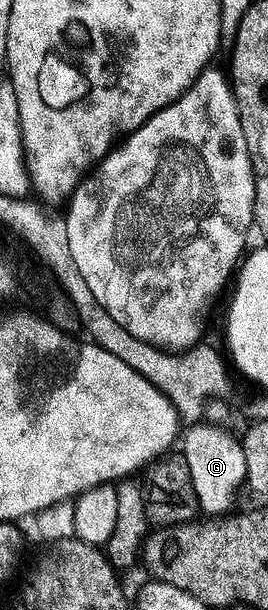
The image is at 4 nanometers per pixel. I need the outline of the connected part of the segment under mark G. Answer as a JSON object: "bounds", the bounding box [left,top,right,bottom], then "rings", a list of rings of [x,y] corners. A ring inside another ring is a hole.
{"bounds":[182,424,248,519],"rings":[[[208,424],[193,425],[183,434],[182,455],[190,467],[191,479],[200,503],[199,510],[216,519],[227,516],[233,510],[231,508],[238,491],[241,492],[247,484],[248,454],[241,440],[239,443],[226,430]]]}

